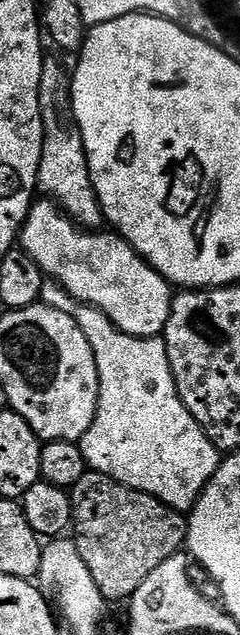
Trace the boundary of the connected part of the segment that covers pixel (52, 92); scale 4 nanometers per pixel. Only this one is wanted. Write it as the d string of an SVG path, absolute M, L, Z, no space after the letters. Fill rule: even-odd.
M50 67L42 70L40 107L42 122L46 128L46 138L38 168L37 192L43 198L53 201L75 225L87 231L94 231L103 224L104 218L100 203L96 199L96 191L92 187L82 136L78 126L68 116L68 110L72 105L70 82L71 78L67 70L66 73L62 69L50 69Z

